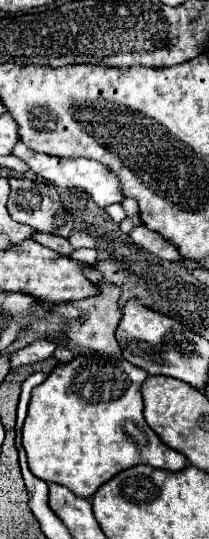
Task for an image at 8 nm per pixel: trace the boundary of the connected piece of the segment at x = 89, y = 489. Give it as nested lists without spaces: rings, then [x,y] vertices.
[[[76,356],[74,360],[56,366],[48,378],[32,390],[28,416],[22,428],[22,446],[32,474],[44,482],[62,484],[80,498],[90,498],[104,482],[136,464],[148,464],[172,472],[182,470],[186,466],[184,454],[162,444],[142,416],[140,386],[146,376],[146,370],[132,366],[128,360],[108,356]]]

